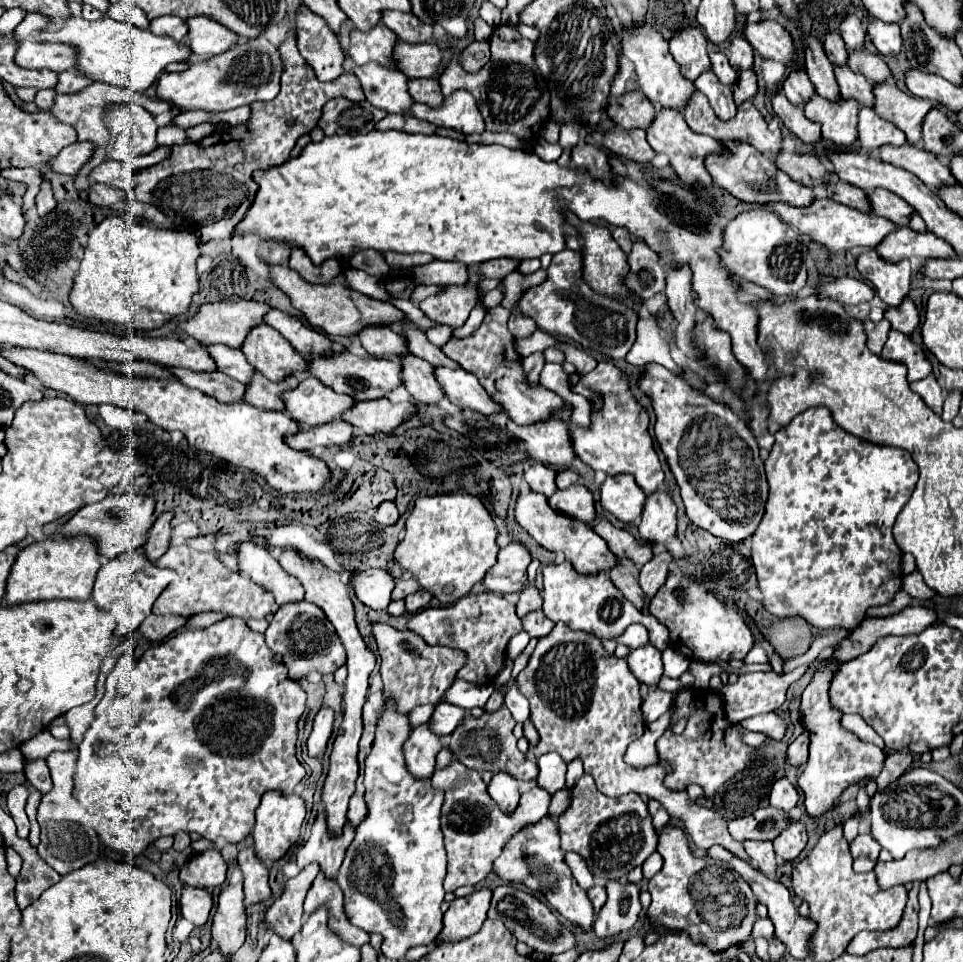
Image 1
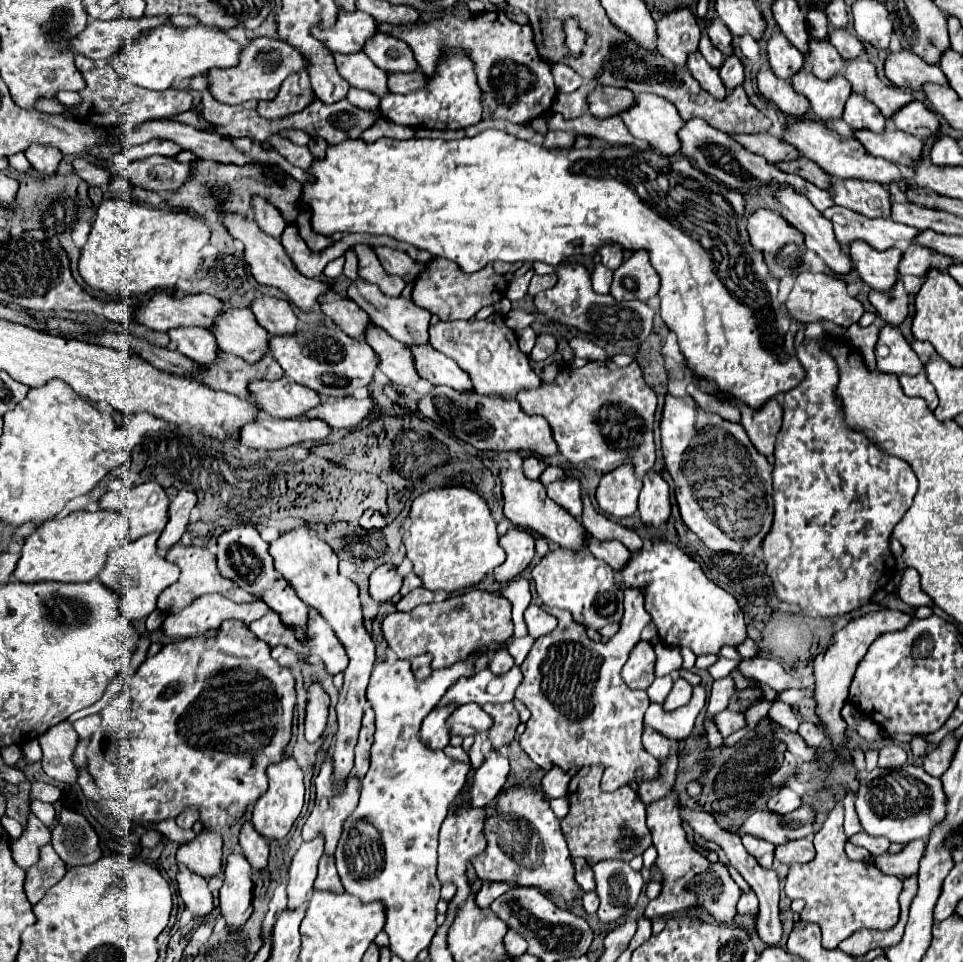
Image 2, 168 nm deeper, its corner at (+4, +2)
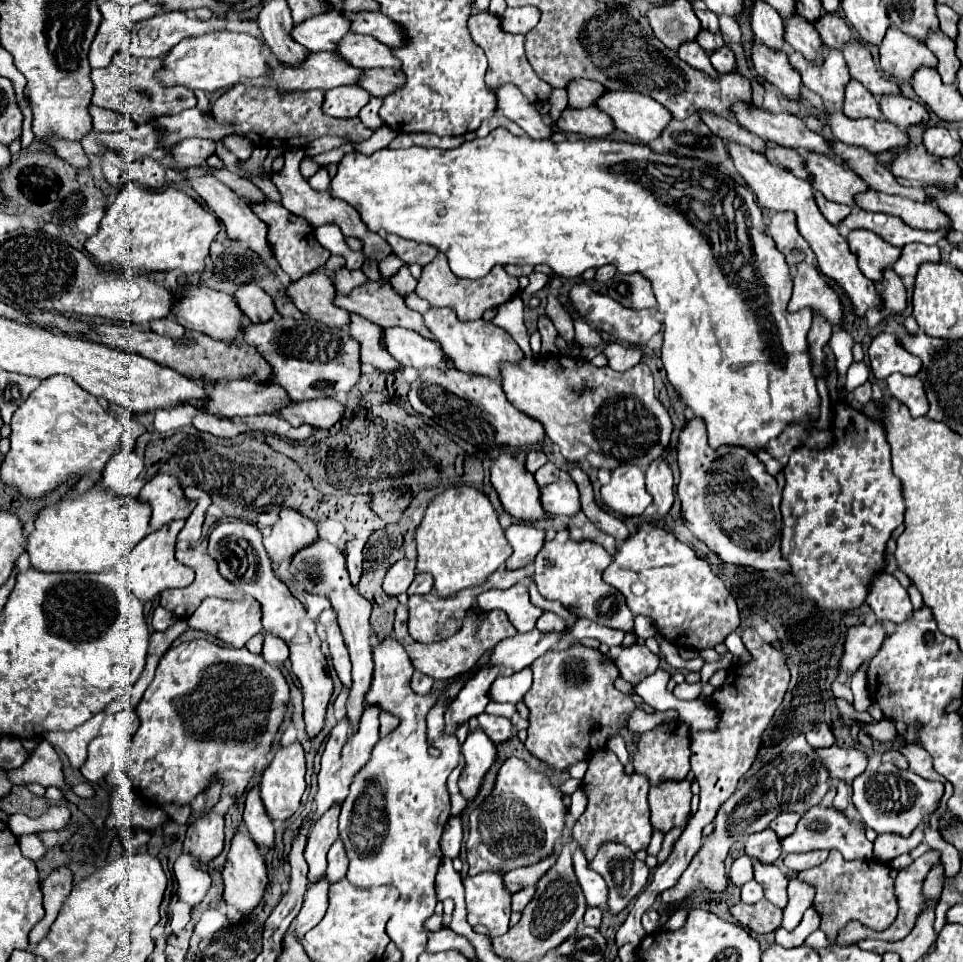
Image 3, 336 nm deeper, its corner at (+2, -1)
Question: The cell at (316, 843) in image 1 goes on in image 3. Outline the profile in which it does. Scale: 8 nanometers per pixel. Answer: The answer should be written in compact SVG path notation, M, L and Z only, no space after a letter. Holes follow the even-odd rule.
M366 705L360 725L356 729L356 733L348 739L348 731L350 731L350 723L344 717L342 721L338 721L338 725L332 729L330 739L326 743L326 751L324 751L321 758L321 767L318 773L318 791L314 801L316 801L316 819L328 811L336 801L344 801L344 797L348 795L348 787L352 783L352 777L360 771L360 765L364 765L364 761L368 761L378 737L378 713L380 707L378 705ZM348 739L348 741L346 741ZM346 743L346 745L344 745Z

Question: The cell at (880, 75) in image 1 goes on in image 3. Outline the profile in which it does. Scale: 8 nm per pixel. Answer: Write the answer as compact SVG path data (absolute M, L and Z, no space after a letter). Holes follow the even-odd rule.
M822 13L822 17L814 23L816 31L822 37L822 43L832 49L842 49L846 41L850 41L850 27L838 13Z

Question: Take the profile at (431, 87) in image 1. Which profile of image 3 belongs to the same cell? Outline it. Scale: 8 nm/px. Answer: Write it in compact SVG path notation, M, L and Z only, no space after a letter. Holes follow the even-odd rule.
M368 69L356 81L362 89L366 89L372 97L386 97L394 89L404 83L404 73L400 69Z

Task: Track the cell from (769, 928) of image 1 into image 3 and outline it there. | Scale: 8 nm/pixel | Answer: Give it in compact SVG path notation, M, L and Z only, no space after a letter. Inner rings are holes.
M748 881L744 887L742 887L742 901L744 903L756 903L756 901L760 901L764 897L764 891L762 891L762 887L760 887L760 883L758 881Z

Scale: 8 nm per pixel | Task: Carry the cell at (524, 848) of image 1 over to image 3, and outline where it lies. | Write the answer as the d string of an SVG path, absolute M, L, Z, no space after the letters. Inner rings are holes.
M508 757L496 775L492 793L470 813L468 823L468 863L470 875L482 871L508 873L516 867L528 867L560 849L566 807L562 793L550 783L548 775L534 771L526 761Z

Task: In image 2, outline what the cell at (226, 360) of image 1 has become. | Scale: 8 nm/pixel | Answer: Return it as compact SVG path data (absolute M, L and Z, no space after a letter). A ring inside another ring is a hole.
M178 328L168 332L172 338L172 344L182 352L184 356L192 358L198 364L214 364L218 360L218 344L210 330L202 328Z

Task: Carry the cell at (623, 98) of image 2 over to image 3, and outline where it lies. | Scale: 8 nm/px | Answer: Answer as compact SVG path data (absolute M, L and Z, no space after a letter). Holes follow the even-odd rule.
M574 79L566 85L566 93L568 93L568 105L570 107L592 107L596 103L596 99L604 93L606 89L590 79Z

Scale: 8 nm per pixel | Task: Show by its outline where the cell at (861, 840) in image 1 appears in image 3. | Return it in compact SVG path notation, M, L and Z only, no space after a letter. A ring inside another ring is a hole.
M922 827L914 829L910 837L900 837L896 833L882 833L874 841L874 859L876 861L892 861L894 857L902 853L910 853L914 847L918 847L924 839Z

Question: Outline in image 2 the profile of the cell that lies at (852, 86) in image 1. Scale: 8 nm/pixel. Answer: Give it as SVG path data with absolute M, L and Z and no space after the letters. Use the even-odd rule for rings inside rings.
M810 38L810 54L806 54L806 62L812 64L814 76L824 82L842 74L846 68L842 56L830 42L814 42L814 38Z

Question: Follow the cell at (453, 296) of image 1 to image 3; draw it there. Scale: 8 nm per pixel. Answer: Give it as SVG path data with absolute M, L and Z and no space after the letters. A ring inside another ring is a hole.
M438 253L434 257L434 261L430 261L428 265L422 267L422 277L418 279L416 293L420 297L424 297L434 307L452 307L452 309L456 309L460 321L476 321L476 319L482 317L482 313L486 309L498 307L498 305L506 303L508 299L512 299L518 293L518 289L520 289L518 279L508 275L504 271L504 267L500 267L500 265L496 265L496 269L492 269L492 273L488 273L488 277L482 277L480 281L472 281L472 279L456 277L450 271L448 259L444 257L444 253Z

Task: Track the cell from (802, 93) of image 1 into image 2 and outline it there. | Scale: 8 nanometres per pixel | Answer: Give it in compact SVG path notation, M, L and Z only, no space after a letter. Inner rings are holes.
M776 32L768 42L768 58L774 74L782 80L792 80L804 66L802 54L786 40L782 32Z

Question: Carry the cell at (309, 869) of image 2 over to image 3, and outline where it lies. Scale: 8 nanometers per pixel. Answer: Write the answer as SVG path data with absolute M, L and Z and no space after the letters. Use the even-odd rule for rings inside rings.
M340 803L332 805L312 827L308 845L304 851L304 857L310 865L308 879L310 883L316 881L320 875L326 871L326 853L332 847L332 843L338 839L338 813L340 813Z

